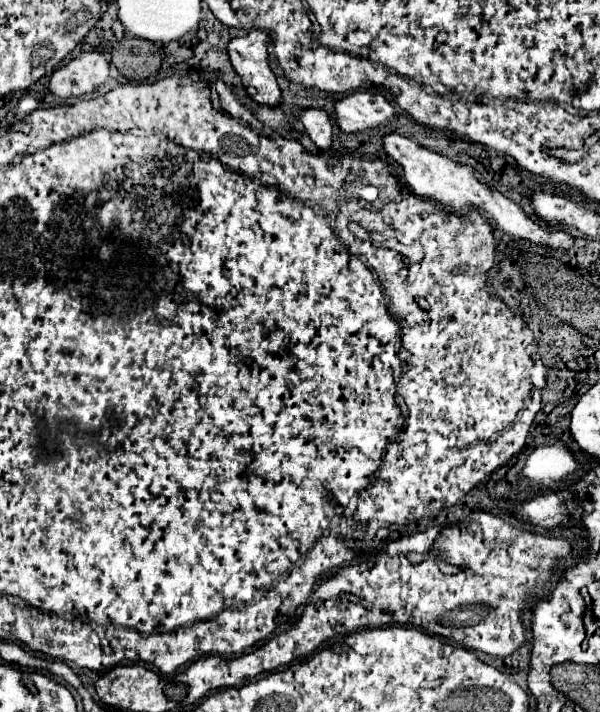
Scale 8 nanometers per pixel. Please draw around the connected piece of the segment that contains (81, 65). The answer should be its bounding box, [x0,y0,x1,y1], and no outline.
[49,52,109,98]

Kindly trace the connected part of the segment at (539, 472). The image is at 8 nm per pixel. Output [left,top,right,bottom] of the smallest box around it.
[523,440,579,488]

